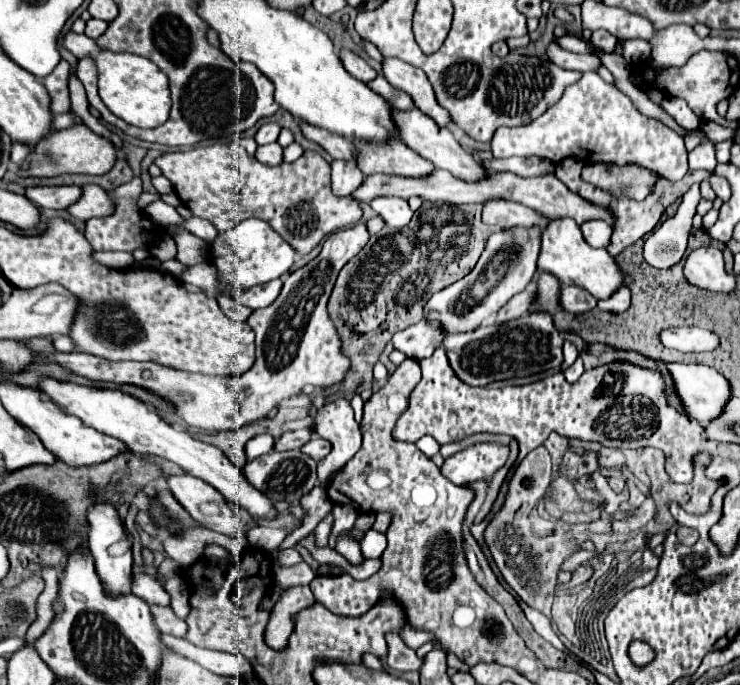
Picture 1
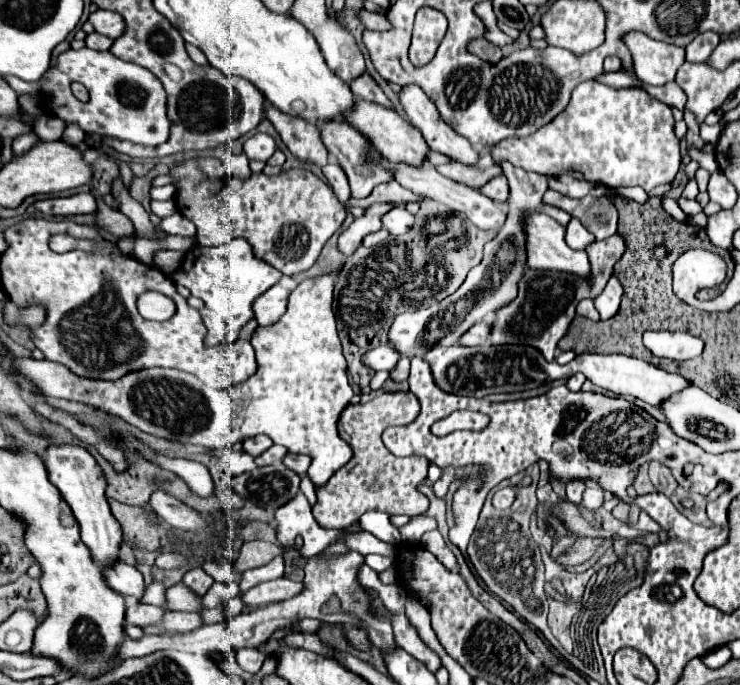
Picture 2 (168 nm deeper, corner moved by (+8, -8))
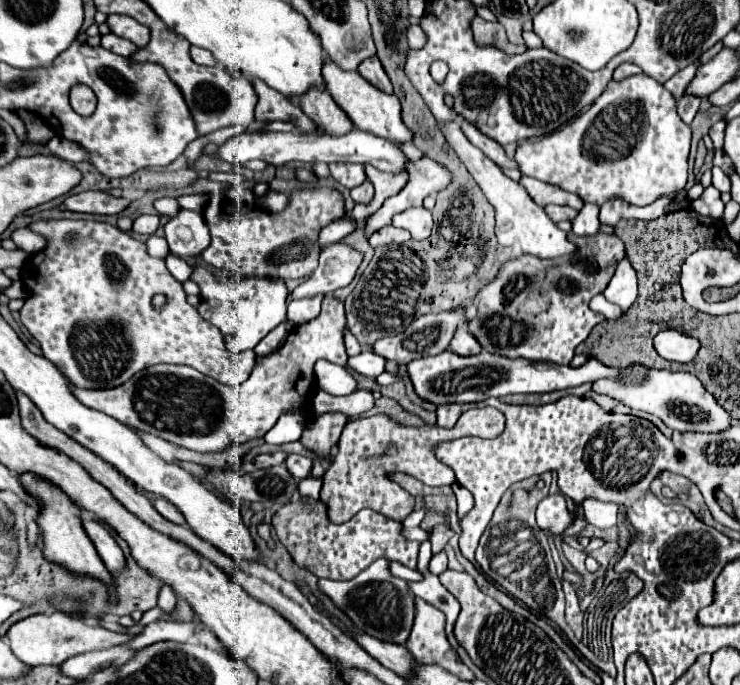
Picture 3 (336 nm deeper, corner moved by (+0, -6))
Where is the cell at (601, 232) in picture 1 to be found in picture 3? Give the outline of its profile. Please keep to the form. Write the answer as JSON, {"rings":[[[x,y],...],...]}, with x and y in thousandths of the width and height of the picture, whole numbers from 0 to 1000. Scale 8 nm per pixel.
{"rings":[[[792,296],[784,311],[773,320],[773,340],[781,346],[789,343],[805,343],[808,340],[808,299]]]}

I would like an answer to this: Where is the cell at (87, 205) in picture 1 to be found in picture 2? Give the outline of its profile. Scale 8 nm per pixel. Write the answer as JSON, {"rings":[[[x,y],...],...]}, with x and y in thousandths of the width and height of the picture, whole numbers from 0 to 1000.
{"rings":[[[132,291],[132,331],[143,331],[143,337],[149,337],[151,343],[162,343],[162,346],[181,340],[178,323],[168,311],[154,308],[146,299],[141,299],[138,291]]]}

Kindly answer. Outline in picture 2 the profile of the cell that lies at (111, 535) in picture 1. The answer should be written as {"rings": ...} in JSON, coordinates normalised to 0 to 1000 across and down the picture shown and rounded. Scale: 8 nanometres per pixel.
{"rings":[[[68,650],[59,670],[62,670],[59,679],[65,685],[68,702],[78,711],[86,731],[100,746],[100,755],[108,764],[111,790],[124,804],[127,819],[132,825],[149,825],[154,813],[159,816],[159,801],[165,793],[165,772],[162,772],[162,764],[149,749],[149,737],[141,723],[143,702],[141,702],[138,685],[127,673],[127,667],[114,653],[105,653],[105,650]]]}

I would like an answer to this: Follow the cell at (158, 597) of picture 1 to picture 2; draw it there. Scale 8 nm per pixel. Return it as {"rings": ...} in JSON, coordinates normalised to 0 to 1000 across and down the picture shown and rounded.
{"rings":[[[157,816],[151,825],[138,828],[138,836],[143,842],[143,851],[162,869],[178,869],[184,874],[195,866],[195,845],[192,836],[184,828],[176,828]]]}

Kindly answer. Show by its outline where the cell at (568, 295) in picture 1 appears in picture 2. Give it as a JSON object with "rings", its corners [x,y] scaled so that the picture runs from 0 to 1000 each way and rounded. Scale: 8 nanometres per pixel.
{"rings":[[[786,436],[786,439],[781,442],[781,451],[778,451],[778,454],[781,454],[781,460],[786,460],[786,463],[795,463],[795,466],[800,466],[800,469],[811,469],[811,460],[808,460],[800,436]]]}

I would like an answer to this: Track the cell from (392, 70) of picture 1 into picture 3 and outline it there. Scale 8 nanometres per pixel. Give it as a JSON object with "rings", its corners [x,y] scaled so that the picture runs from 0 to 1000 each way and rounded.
{"rings":[[[592,177],[592,185],[595,185],[603,209],[616,220],[619,232],[630,241],[632,253],[649,270],[657,291],[668,299],[668,305],[670,305],[670,346],[678,358],[689,358],[689,361],[697,358],[700,364],[705,364],[705,369],[714,369],[714,372],[722,372],[722,375],[730,375],[730,378],[776,372],[781,366],[781,361],[776,361],[776,355],[768,352],[768,340],[759,337],[738,314],[738,308],[727,296],[722,296],[722,291],[716,291],[714,279],[703,267],[684,258],[681,250],[665,232],[651,226],[651,220],[646,220],[630,203],[630,197],[624,194],[624,188],[616,177]]]}

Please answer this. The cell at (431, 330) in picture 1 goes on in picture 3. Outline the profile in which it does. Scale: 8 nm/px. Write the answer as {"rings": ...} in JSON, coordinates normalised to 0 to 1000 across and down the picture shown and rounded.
{"rings":[[[489,512],[486,518],[470,524],[470,536],[495,550],[511,550],[522,539],[522,524],[516,518],[508,518],[505,512]]]}

